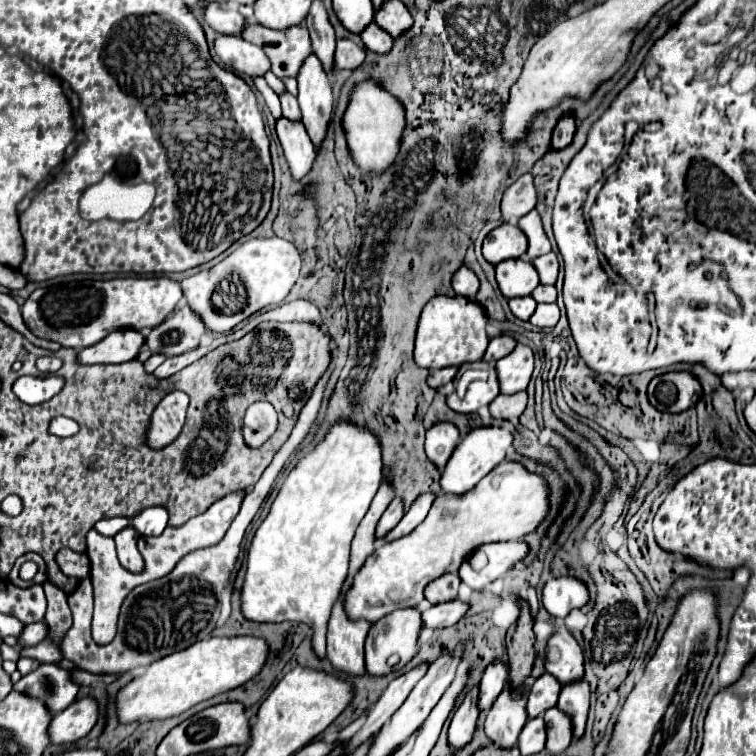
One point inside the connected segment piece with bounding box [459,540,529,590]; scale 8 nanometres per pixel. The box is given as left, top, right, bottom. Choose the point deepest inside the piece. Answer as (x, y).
(502, 556)

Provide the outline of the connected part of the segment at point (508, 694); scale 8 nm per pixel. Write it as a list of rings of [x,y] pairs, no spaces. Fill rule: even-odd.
[[[505,688],[501,696],[495,700],[485,720],[485,734],[497,748],[513,748],[517,746],[517,736],[527,722],[525,714],[527,690],[513,692]]]

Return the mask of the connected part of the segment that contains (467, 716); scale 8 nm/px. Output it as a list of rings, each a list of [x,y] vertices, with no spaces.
[[[473,688],[463,704],[457,708],[457,712],[453,714],[449,732],[447,732],[447,742],[453,750],[461,750],[465,748],[471,738],[473,738],[473,730],[475,730],[475,722],[477,722],[479,710],[477,710],[477,688]]]

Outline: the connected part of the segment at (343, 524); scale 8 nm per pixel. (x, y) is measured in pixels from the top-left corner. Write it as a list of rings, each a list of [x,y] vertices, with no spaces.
[[[339,422],[283,482],[267,518],[255,532],[241,594],[245,618],[257,622],[297,620],[313,630],[313,652],[323,660],[331,608],[347,580],[349,550],[359,520],[381,486],[377,436]]]

